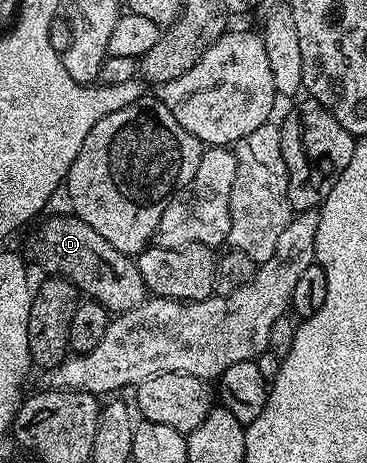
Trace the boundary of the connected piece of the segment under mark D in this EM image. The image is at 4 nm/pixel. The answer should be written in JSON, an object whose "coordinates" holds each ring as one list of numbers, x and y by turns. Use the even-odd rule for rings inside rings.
{"coordinates":[[73,214,45,220,41,221,43,224,35,230,30,240,29,259,34,259,46,274,67,280,83,297,104,306,111,314,128,312,147,300,146,283,144,278,140,278,137,263,116,250,112,242,100,238,100,234,96,234,88,222]]}

